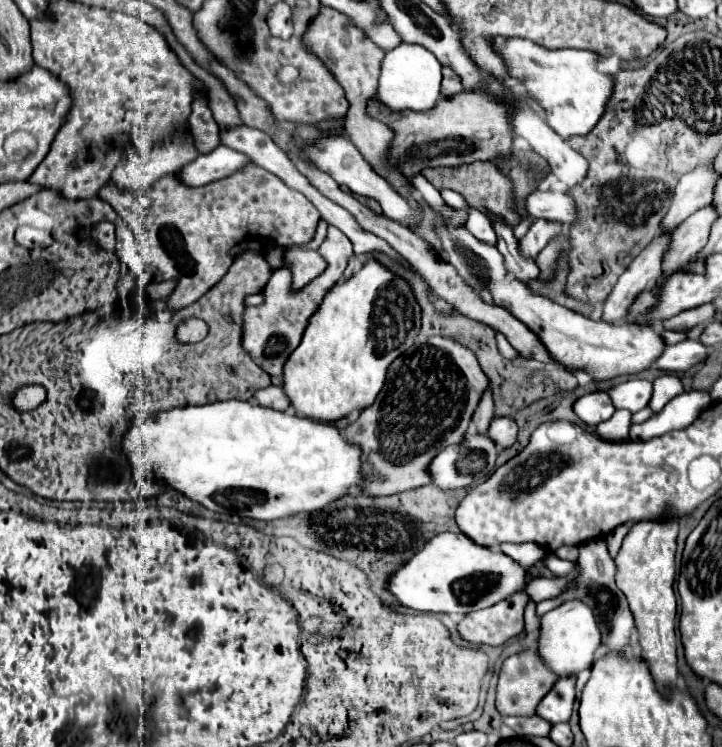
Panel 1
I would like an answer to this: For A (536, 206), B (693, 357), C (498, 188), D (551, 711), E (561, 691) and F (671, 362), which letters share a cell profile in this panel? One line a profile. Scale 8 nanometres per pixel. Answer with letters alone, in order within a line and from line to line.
A
B F
C
D E

